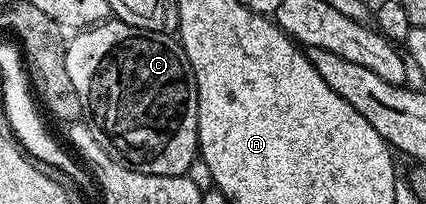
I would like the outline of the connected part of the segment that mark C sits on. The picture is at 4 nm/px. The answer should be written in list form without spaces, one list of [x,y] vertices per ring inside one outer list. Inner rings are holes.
[[[107,19],[99,21],[96,25],[91,25],[81,31],[75,32],[74,37],[65,42],[66,67],[68,76],[76,87],[76,94],[80,97],[80,107],[82,108],[82,117],[92,131],[96,143],[104,147],[104,151],[113,161],[120,161],[124,165],[130,166],[138,173],[147,173],[148,175],[164,175],[165,177],[180,177],[191,172],[190,164],[196,161],[199,156],[198,151],[198,88],[192,67],[188,63],[186,53],[181,44],[171,34],[153,33],[147,29],[137,29],[128,23],[117,19]]]

